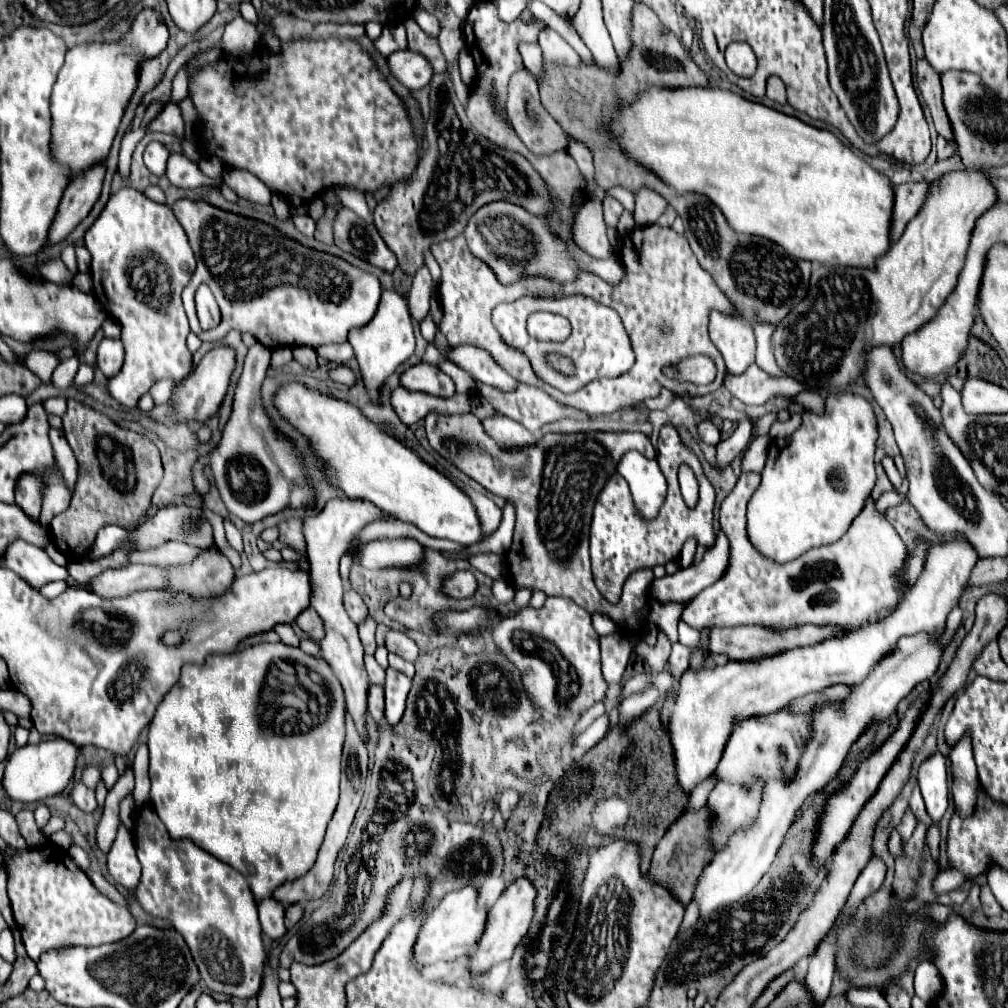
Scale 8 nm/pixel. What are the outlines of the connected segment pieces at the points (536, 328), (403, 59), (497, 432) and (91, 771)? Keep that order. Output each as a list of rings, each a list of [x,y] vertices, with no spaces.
[[[535,312],[527,320],[527,330],[537,340],[553,340],[561,342],[569,336],[569,320],[563,316],[557,316],[553,312]]]
[[[411,50],[393,52],[393,56],[387,56],[389,72],[409,90],[421,90],[431,82],[433,70],[431,64]]]
[[[497,416],[497,418],[485,418],[483,426],[493,434],[493,438],[499,444],[509,446],[525,446],[525,444],[533,444],[537,442],[537,436],[531,434],[527,428],[523,428],[521,424],[517,424],[511,418],[505,416]]]
[[[85,764],[85,766],[83,766],[81,780],[83,780],[89,788],[95,788],[97,782],[99,782],[99,778],[101,778],[101,772],[99,772],[95,766],[91,766],[91,764]]]

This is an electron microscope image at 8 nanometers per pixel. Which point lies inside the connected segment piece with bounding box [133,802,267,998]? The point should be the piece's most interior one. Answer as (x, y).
(211, 905)

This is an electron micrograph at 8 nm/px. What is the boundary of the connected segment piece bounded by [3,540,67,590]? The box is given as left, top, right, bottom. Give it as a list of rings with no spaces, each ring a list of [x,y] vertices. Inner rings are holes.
[[[15,540],[5,550],[5,562],[9,570],[21,576],[31,588],[41,588],[53,580],[65,580],[67,568],[55,564],[45,550],[27,544],[23,540]]]

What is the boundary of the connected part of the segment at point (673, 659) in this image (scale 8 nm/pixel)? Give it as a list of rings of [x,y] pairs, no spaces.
[[[679,642],[673,644],[673,652],[669,656],[669,662],[667,662],[667,668],[671,672],[671,676],[679,682],[683,672],[689,668],[689,650],[685,646],[681,646]]]

